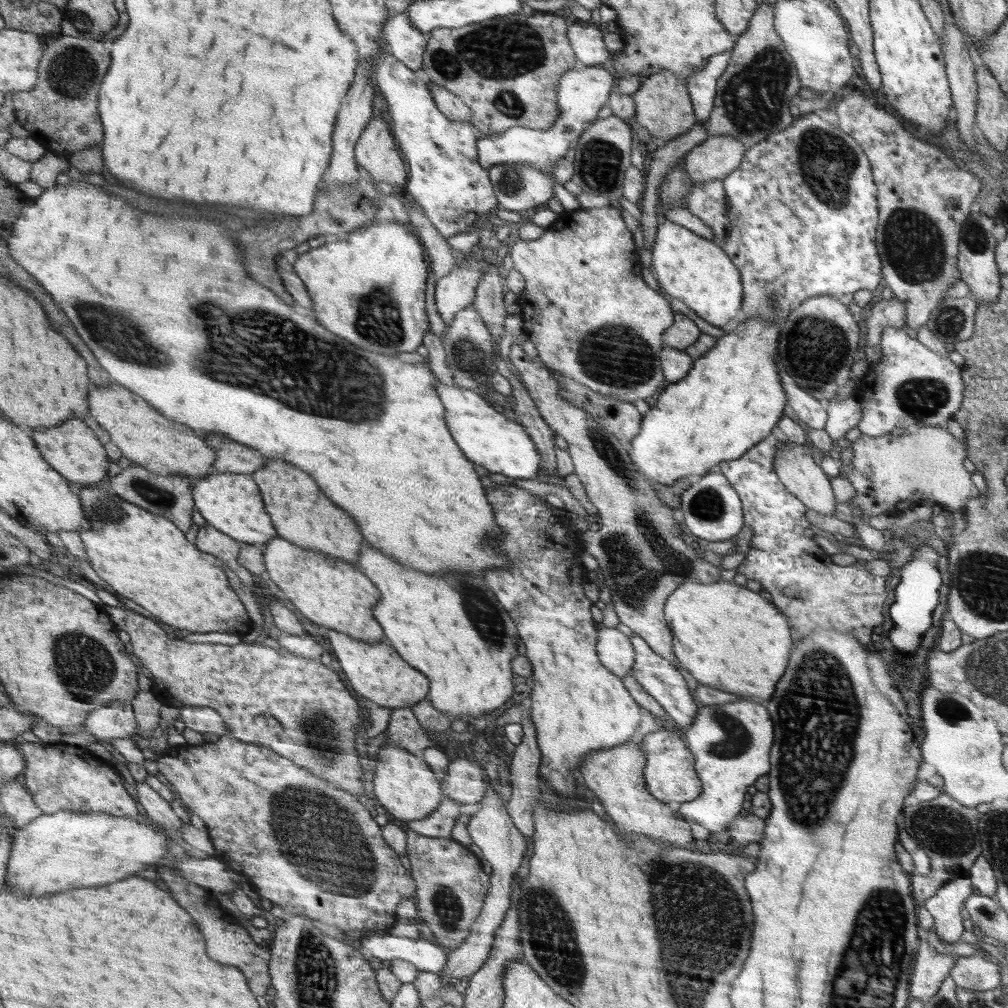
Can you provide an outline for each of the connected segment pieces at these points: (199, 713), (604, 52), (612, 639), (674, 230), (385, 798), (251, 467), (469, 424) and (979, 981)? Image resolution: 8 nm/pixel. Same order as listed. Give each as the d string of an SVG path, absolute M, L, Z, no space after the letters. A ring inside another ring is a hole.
M188 706L181 710L181 725L186 725L200 733L211 732L217 735L228 735L227 722L218 712L202 706Z
M591 22L589 26L573 24L568 28L567 36L582 66L607 63L610 60L611 54L604 45L603 32L597 24Z
M602 623L597 643L599 660L616 676L624 678L631 674L634 667L635 650L631 640L615 628L605 627Z
M666 221L657 228L652 248L652 272L660 290L670 298L682 300L688 308L709 322L722 328L738 314L743 302L743 281L739 268L719 247L675 221Z
M384 745L372 768L374 776L371 781L374 796L380 804L380 809L384 812L390 812L398 820L422 820L427 818L431 812L436 811L439 804L443 802L440 784L438 784L428 763L422 762L422 758L418 760L416 755L399 746Z
M208 432L204 436L216 455L215 472L251 475L265 465L265 459L258 451L232 441L221 432Z
M436 384L436 393L447 410L446 420L455 442L463 450L464 457L478 466L483 466L490 473L504 474L511 479L534 479L540 468L542 457L536 451L536 445L528 438L526 430L498 414L490 403L482 400L474 390L457 385Z
M981 955L961 956L956 959L950 977L958 987L985 991L1002 985L999 966Z

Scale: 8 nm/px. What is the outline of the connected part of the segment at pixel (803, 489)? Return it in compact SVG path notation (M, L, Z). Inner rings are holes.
M788 444L776 450L776 472L786 487L810 510L820 514L834 514L836 500L828 476L814 464L806 446Z

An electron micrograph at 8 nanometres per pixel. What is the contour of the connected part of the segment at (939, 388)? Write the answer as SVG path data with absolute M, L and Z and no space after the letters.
M902 328L884 330L879 344L882 357L869 366L857 385L856 397L862 404L862 418L857 428L861 434L884 436L894 429L914 431L921 427L938 427L959 411L966 386L960 378L960 368L948 357L926 348Z

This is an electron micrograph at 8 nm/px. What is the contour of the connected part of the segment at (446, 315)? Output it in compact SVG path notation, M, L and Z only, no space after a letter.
M470 257L464 259L462 265L454 265L448 276L438 279L435 286L436 310L446 326L458 312L473 304L475 290L482 275L480 268L478 261Z

